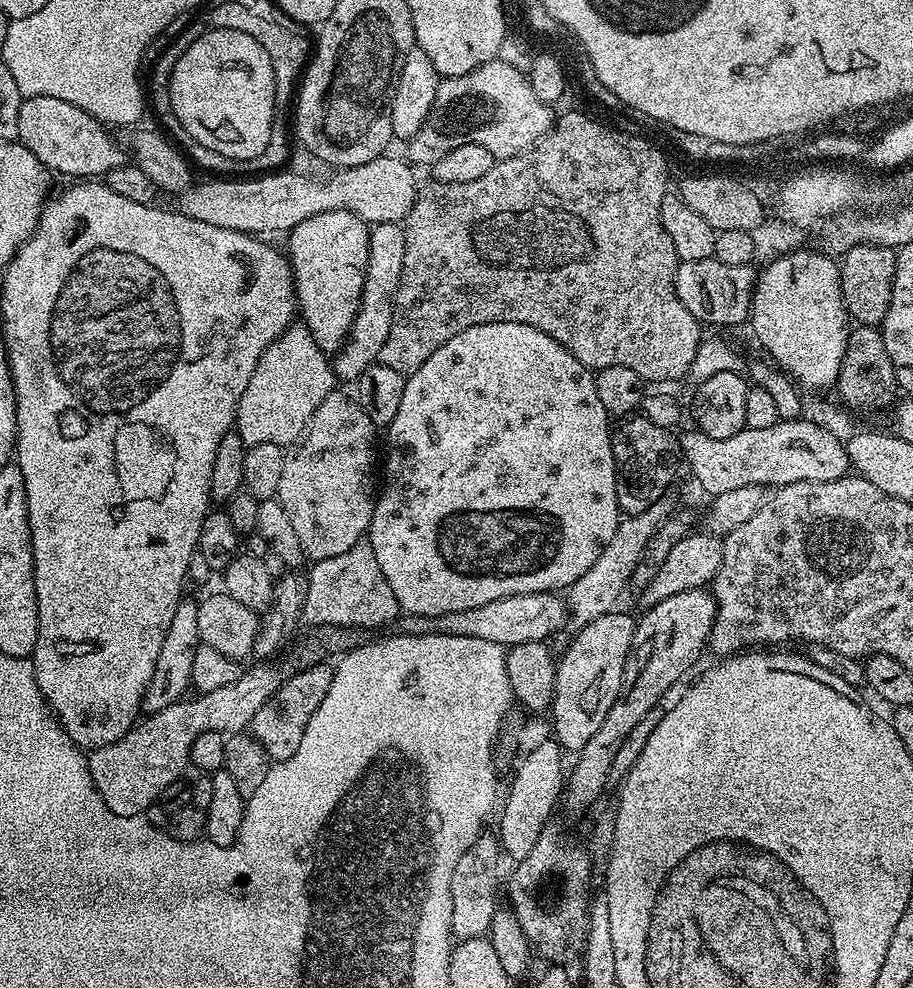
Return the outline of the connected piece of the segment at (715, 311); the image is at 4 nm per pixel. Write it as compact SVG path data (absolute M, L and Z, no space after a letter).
M715 256L698 258L697 260L681 260L674 274L674 290L678 294L678 302L694 314L701 325L708 324L740 324L749 319L752 310L752 292L756 289L757 269L752 264L746 266L726 266L726 262L718 262Z

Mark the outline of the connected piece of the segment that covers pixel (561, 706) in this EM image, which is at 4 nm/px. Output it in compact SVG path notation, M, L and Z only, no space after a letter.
M628 612L602 614L594 622L583 625L568 644L564 657L556 666L556 689L552 695L552 732L565 753L575 754L594 738L598 726L606 722L610 706L620 697L626 684L624 659L634 652L636 620Z

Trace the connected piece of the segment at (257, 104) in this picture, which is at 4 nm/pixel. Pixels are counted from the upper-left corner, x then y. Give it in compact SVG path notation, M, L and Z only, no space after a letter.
M208 28L176 60L168 80L172 113L202 146L226 158L253 160L266 150L276 120L276 83L270 54L242 30Z

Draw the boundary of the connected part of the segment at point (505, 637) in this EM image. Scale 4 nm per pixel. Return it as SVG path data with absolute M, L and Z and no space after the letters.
M535 592L534 594L510 594L506 598L494 598L486 606L470 606L466 610L454 610L450 614L437 616L401 615L399 631L405 636L453 636L454 638L486 638L511 646L522 642L547 641L551 632L566 624L566 604L559 600L556 592Z

